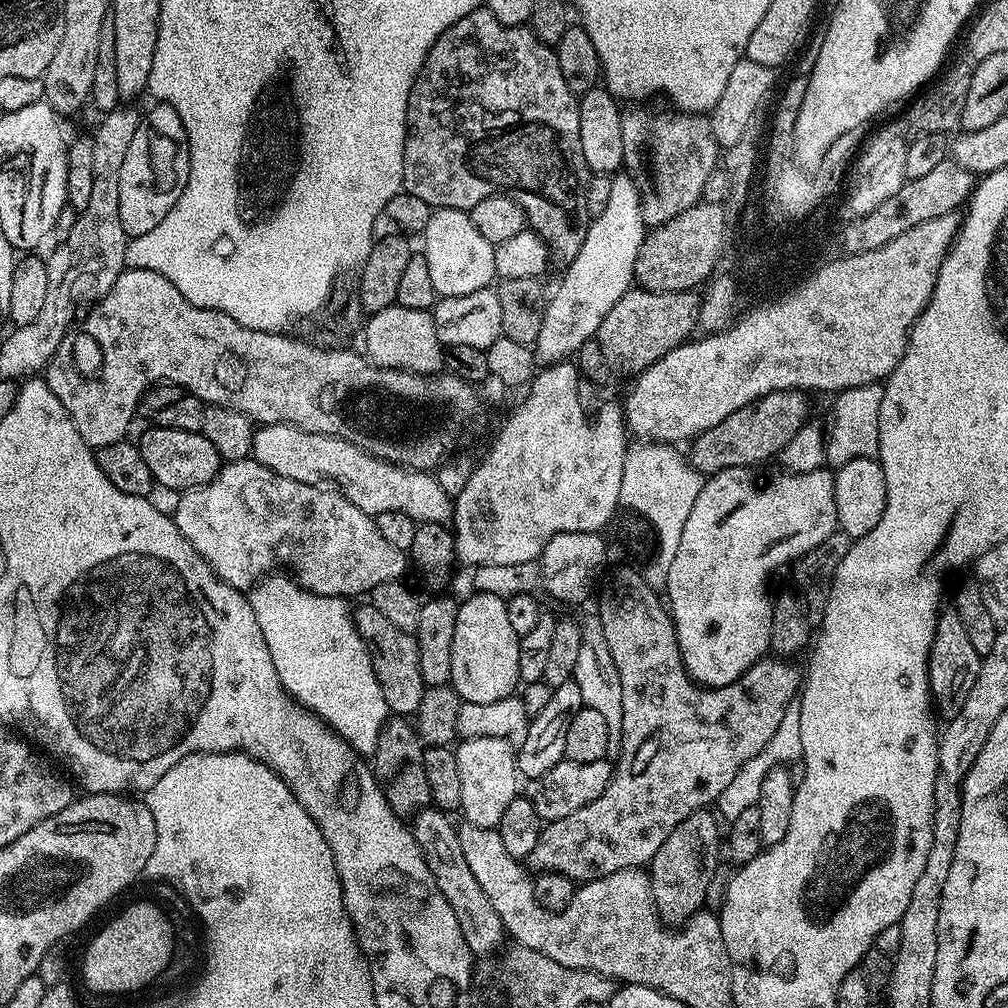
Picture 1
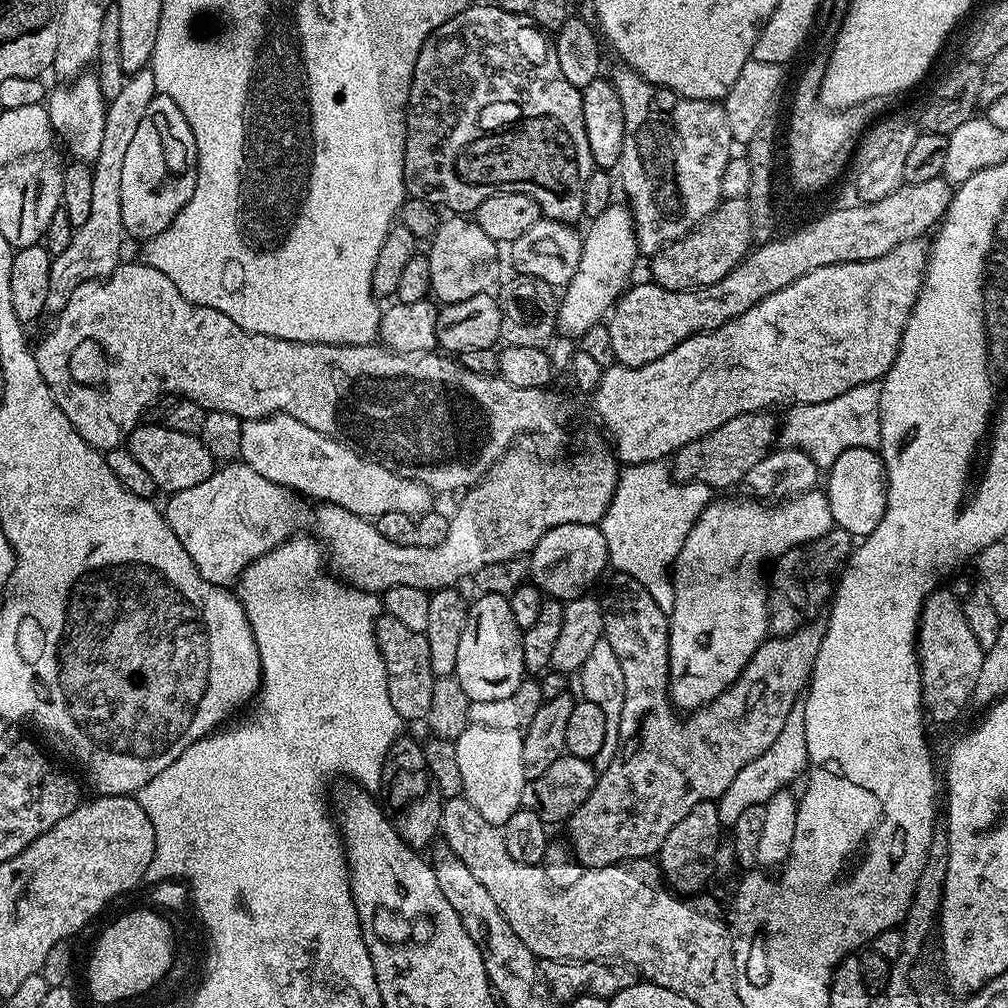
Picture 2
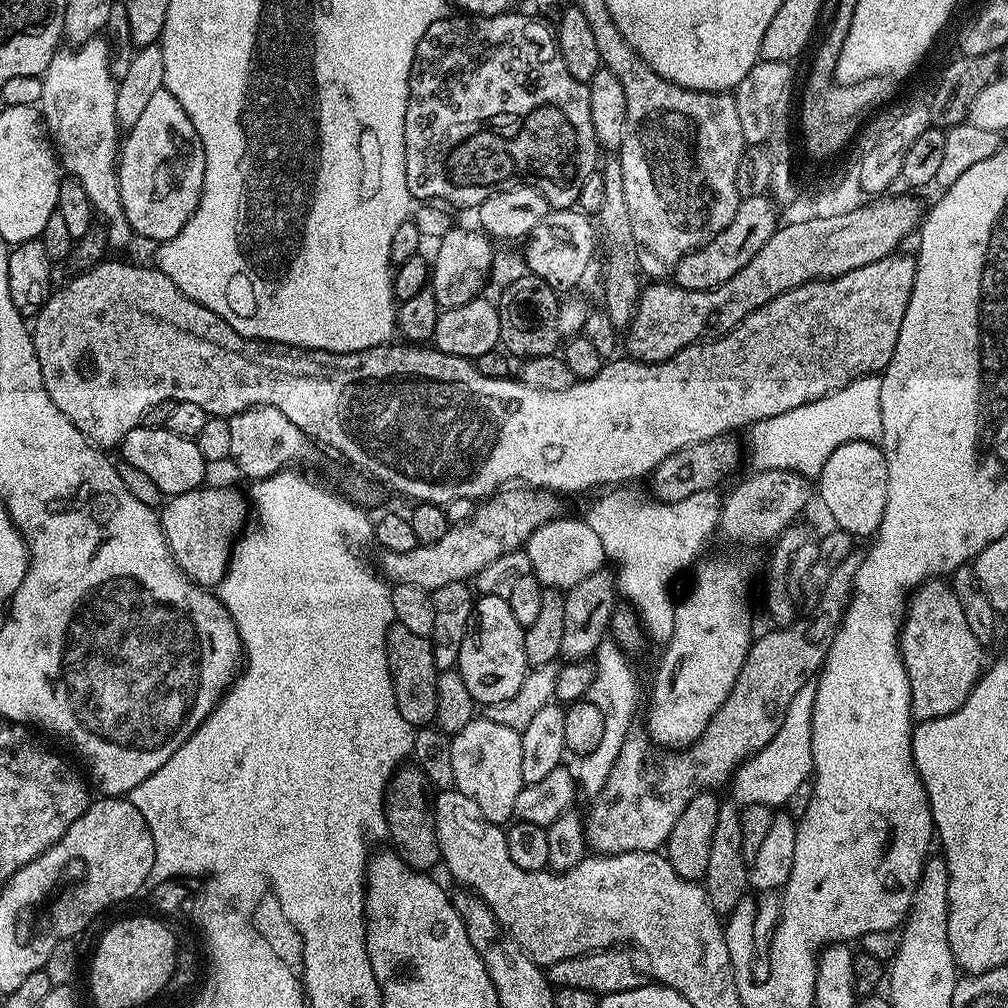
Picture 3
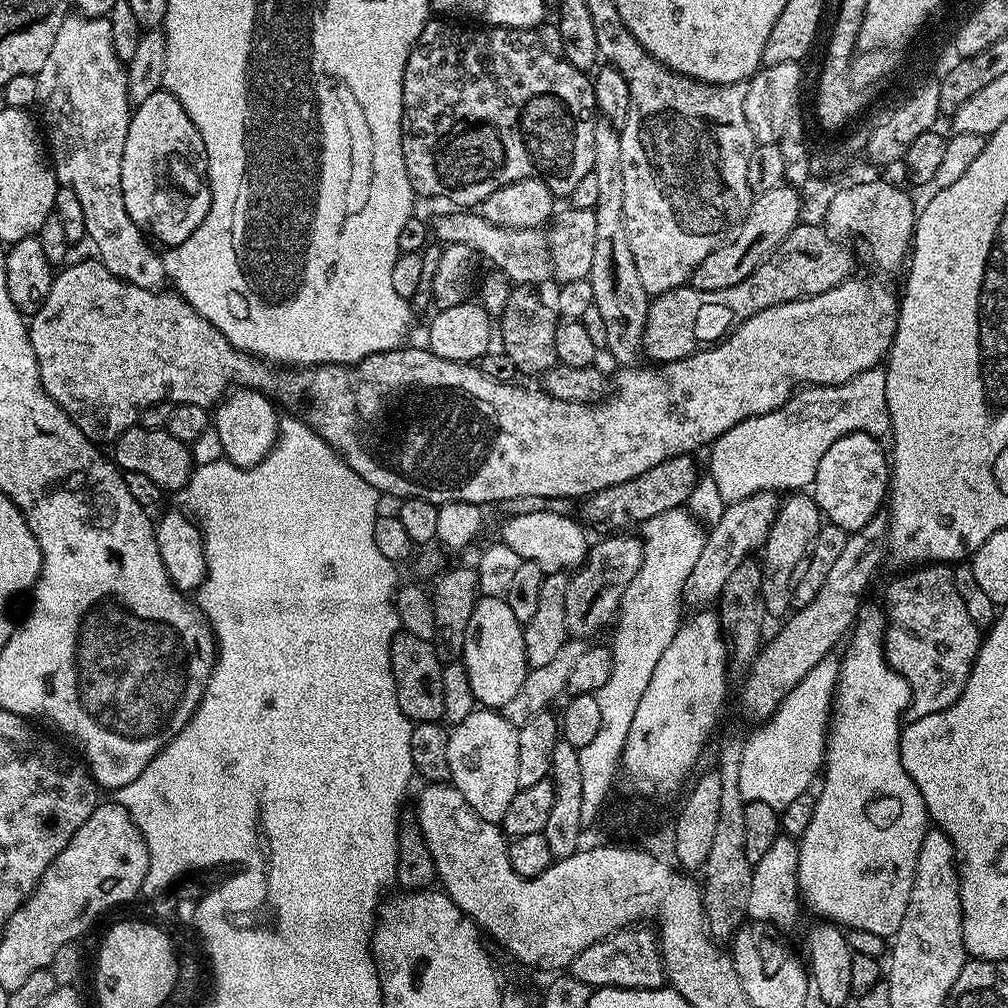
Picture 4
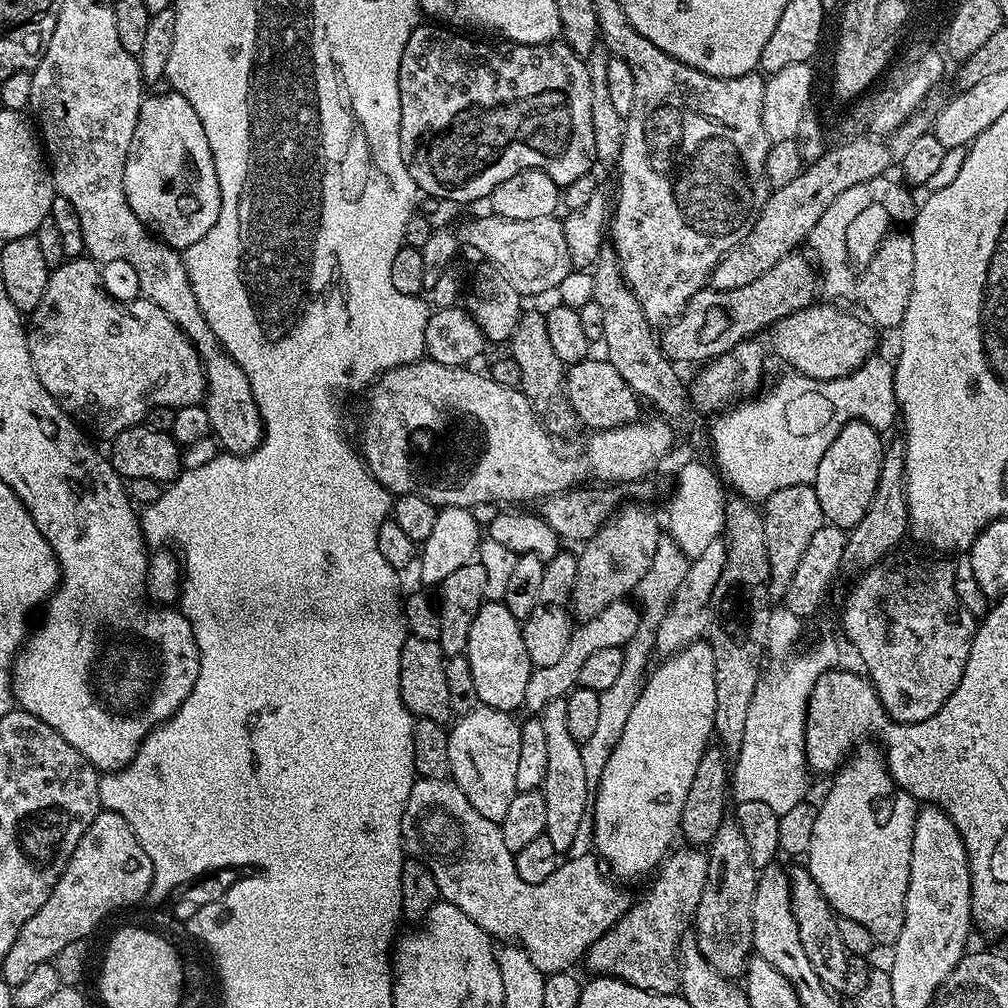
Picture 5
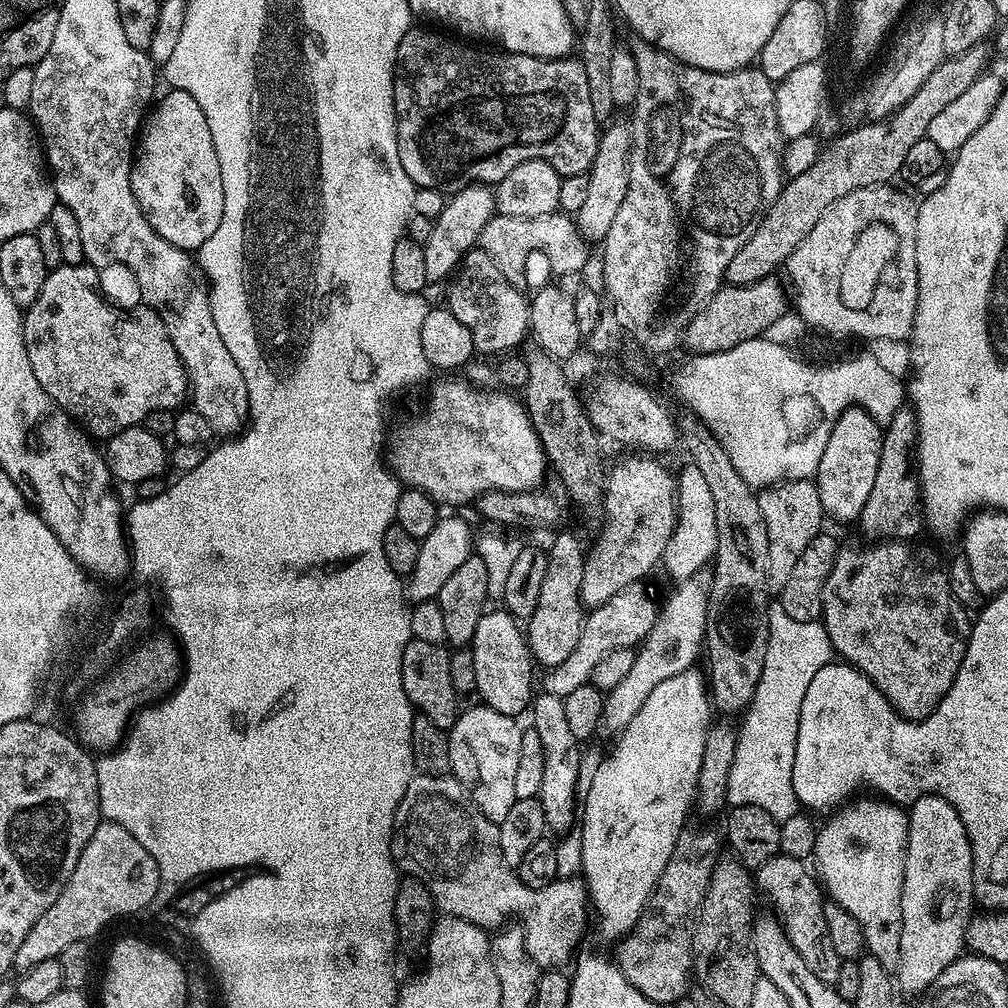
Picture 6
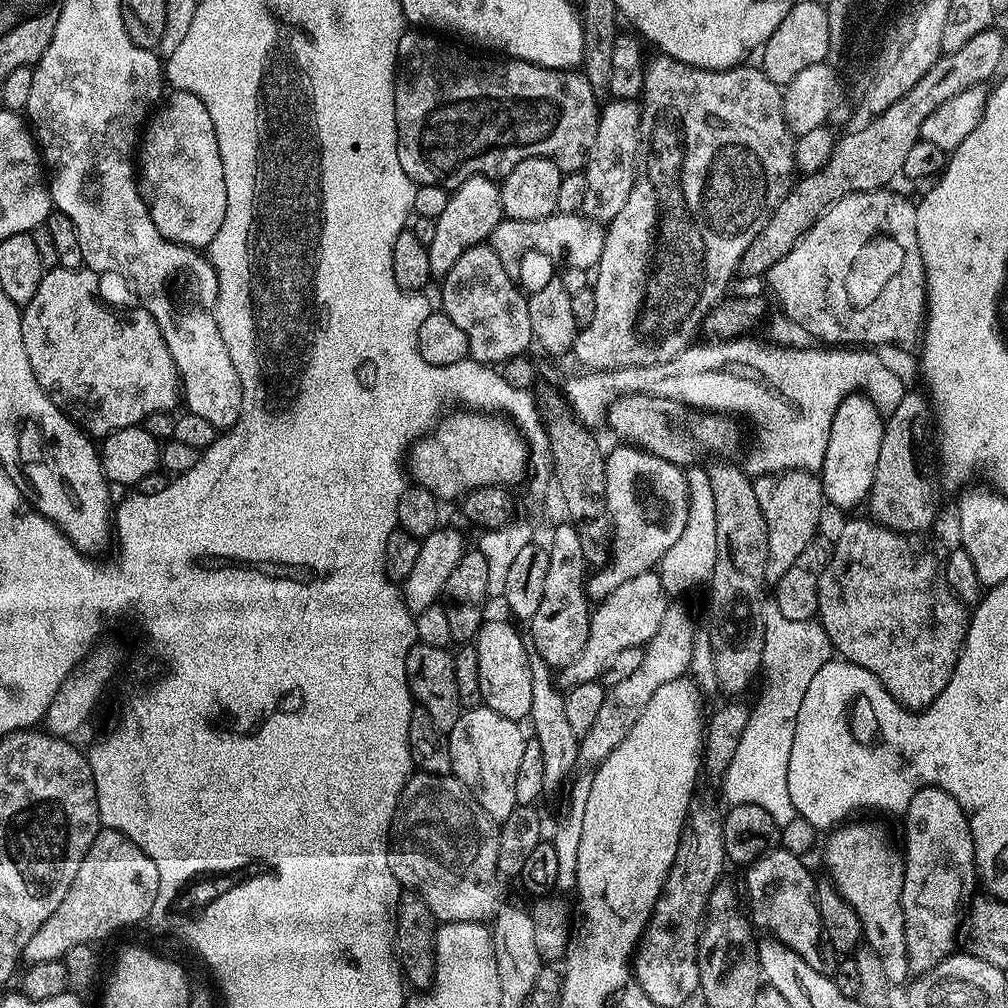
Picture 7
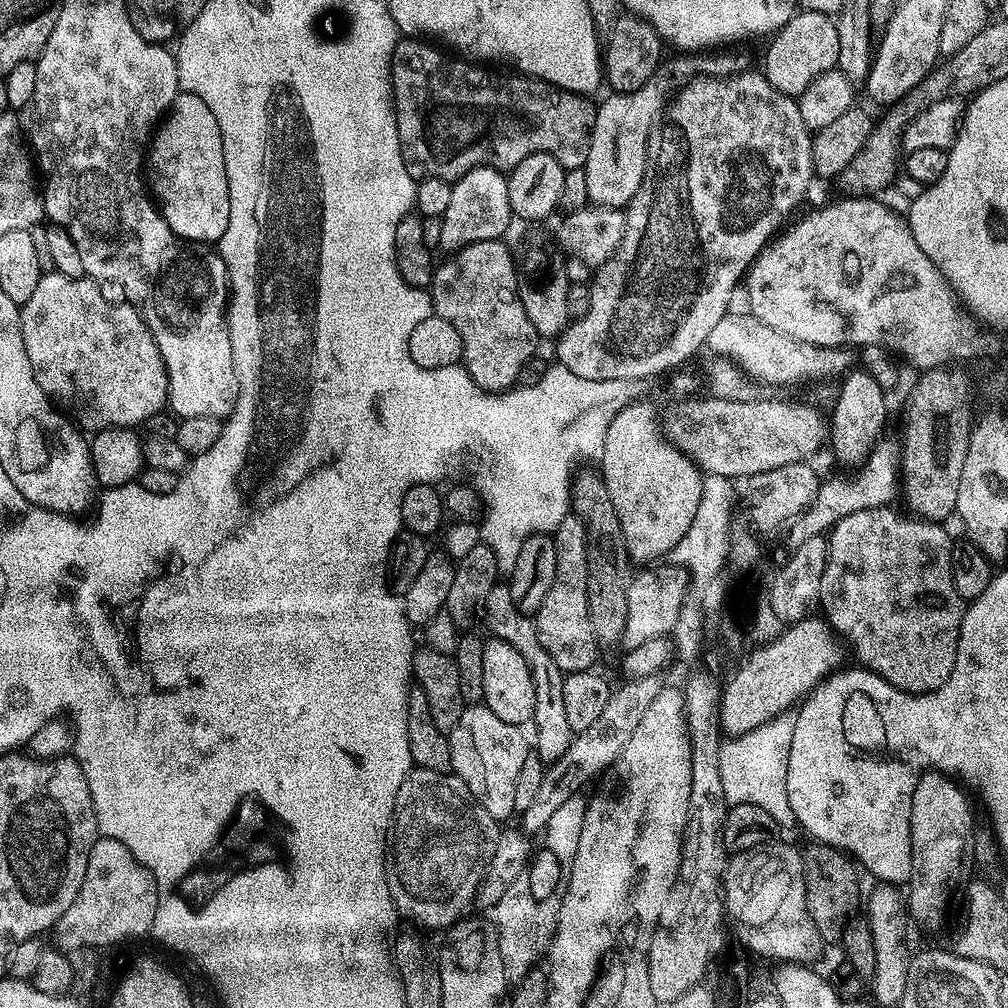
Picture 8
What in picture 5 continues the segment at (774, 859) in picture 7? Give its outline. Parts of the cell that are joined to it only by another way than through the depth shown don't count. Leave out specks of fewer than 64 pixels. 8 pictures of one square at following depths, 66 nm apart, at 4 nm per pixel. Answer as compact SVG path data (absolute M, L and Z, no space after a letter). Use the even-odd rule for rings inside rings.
M807 867L791 869L792 881L792 913L798 922L798 934L802 938L802 950L806 950L806 958L810 958L810 966L814 966L814 974L829 990L843 989L846 982L846 966L848 951L842 946L842 938L838 934L838 917L822 894L818 882L808 873Z

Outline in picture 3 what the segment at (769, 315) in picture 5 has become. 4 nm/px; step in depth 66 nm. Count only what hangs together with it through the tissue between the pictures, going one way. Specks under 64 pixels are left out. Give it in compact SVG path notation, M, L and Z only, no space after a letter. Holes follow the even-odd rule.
M893 194L885 195L883 198L876 198L873 204L864 202L860 208L850 211L848 214L838 214L828 218L813 218L810 222L795 223L794 225L786 225L777 227L774 235L766 242L766 246L762 246L762 250L758 250L758 254L754 254L754 258L750 258L750 262L746 262L746 266L742 266L742 270L738 270L738 274L734 274L734 278L730 278L730 282L726 282L722 286L712 288L709 292L691 292L685 288L677 288L672 282L652 282L652 284L643 289L640 293L640 301L636 303L636 313L632 315L632 320L626 329L626 335L623 337L622 344L628 347L627 355L633 360L641 360L644 364L657 364L663 360L668 360L674 354L678 354L684 348L689 348L691 344L703 341L709 334L723 334L729 332L730 329L736 328L746 319L754 310L758 310L762 306L766 306L766 302L770 302L774 298L778 298L782 294L786 294L790 290L794 290L803 284L809 284L812 280L831 280L834 276L842 274L850 274L850 270L858 270L862 266L870 266L870 262L878 262L882 258L893 255L897 251L896 248L908 235L915 233L919 229L925 215L925 205L920 205L912 196L892 196Z

